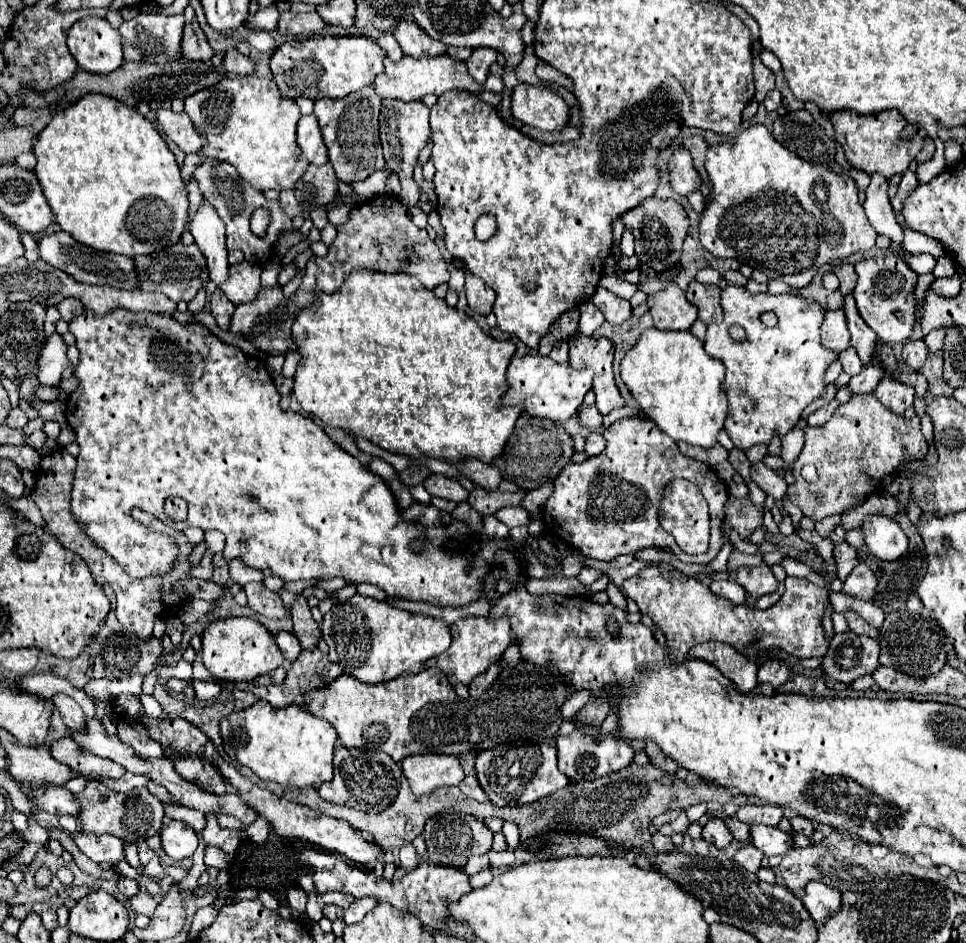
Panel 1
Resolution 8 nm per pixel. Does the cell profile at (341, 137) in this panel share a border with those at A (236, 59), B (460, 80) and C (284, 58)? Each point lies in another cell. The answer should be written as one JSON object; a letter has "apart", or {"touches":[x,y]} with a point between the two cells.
{"A":"apart","B":{"touches":[375,93]},"C":{"touches":[344,96]}}

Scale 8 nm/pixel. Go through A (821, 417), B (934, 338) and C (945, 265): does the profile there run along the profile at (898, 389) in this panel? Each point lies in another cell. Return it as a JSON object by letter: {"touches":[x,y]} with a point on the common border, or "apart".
{"A":"apart","B":"apart","C":"apart"}

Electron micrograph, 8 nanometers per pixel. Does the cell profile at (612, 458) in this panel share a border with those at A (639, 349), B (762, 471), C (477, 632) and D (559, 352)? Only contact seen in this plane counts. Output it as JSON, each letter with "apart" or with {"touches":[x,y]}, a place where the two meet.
{"A":{"touches":[659,427]},"B":"apart","C":"apart","D":"apart"}

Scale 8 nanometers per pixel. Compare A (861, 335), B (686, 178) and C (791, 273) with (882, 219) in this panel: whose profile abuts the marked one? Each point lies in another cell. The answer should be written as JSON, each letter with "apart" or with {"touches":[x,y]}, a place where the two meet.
{"A":"apart","B":"apart","C":{"touches":[869,221]}}

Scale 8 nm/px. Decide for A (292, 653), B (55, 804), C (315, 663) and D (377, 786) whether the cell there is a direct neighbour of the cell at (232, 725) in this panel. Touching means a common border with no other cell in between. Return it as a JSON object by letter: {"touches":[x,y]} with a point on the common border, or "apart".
{"A":"apart","B":"apart","C":{"touches":[282,706]},"D":{"touches":[332,768]}}

